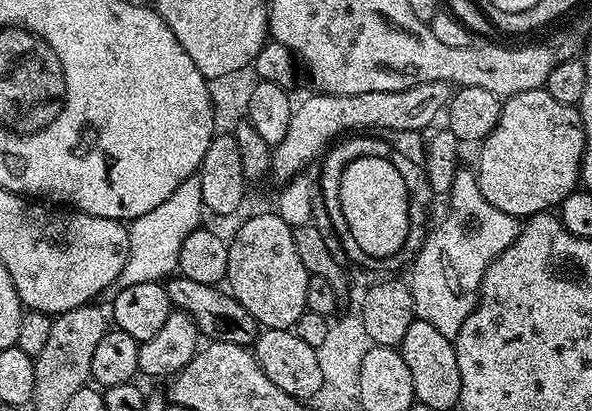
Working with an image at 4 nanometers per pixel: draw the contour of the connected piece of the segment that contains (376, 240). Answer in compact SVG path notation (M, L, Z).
M378 155L354 159L348 175L338 182L343 229L350 231L355 243L373 260L399 255L407 238L410 183L391 160L391 157Z

